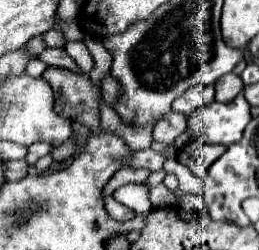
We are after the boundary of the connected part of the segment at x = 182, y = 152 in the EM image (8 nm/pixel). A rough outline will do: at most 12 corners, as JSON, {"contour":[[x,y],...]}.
{"contour":[[192,139],[176,151],[176,161],[204,177],[226,145]]}

